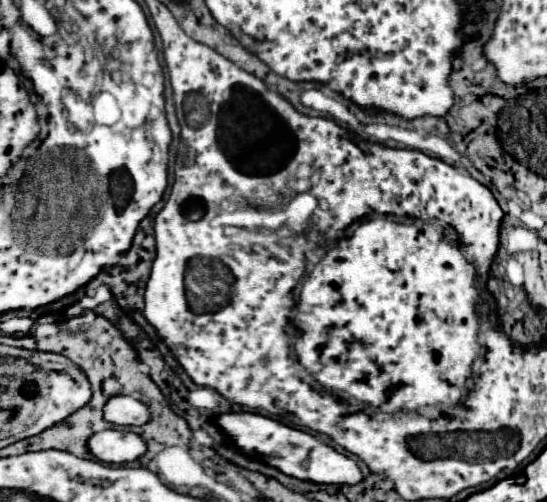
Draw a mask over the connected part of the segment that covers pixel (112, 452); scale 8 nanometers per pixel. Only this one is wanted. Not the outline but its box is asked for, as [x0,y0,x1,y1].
[88,430,146,464]

